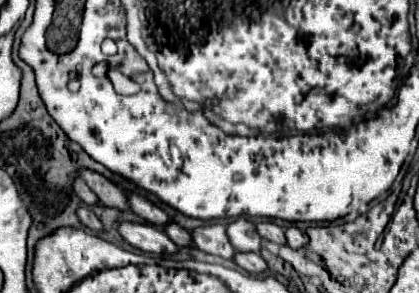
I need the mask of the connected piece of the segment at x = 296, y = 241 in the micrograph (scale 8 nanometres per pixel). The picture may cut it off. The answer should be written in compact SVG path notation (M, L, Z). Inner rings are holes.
M288 227L286 229L286 241L292 249L300 249L302 245L308 243L308 235L304 231L300 231L298 227Z

